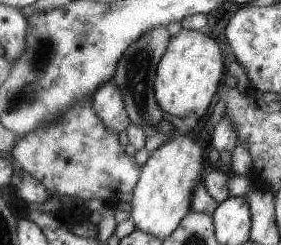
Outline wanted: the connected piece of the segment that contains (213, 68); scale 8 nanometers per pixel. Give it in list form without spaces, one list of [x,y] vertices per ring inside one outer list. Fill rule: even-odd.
[[[181,27],[175,35],[169,37],[165,53],[162,53],[157,63],[154,77],[154,96],[157,105],[165,113],[180,117],[191,124],[207,113],[221,77],[225,76],[223,59],[217,43],[209,39],[207,34]]]

